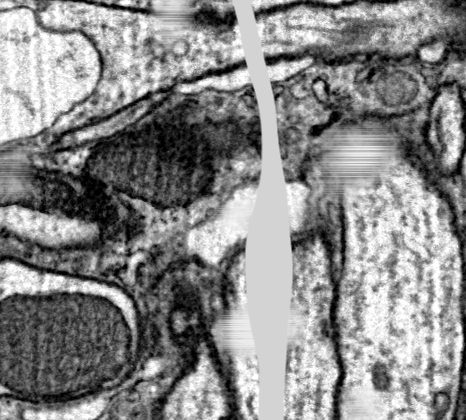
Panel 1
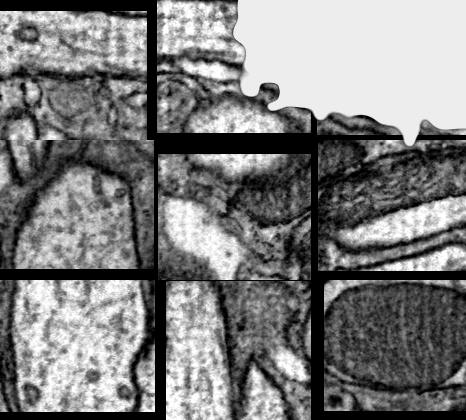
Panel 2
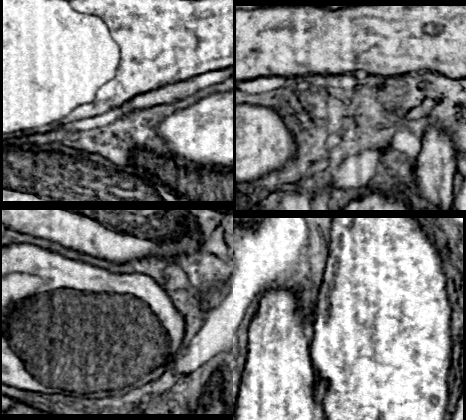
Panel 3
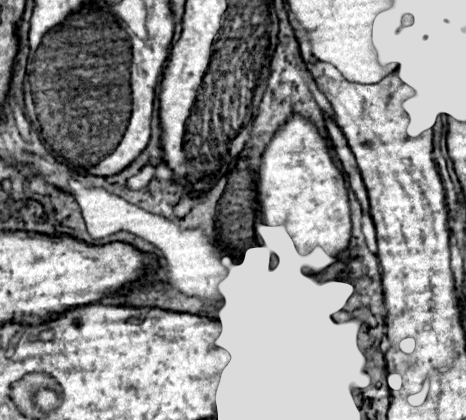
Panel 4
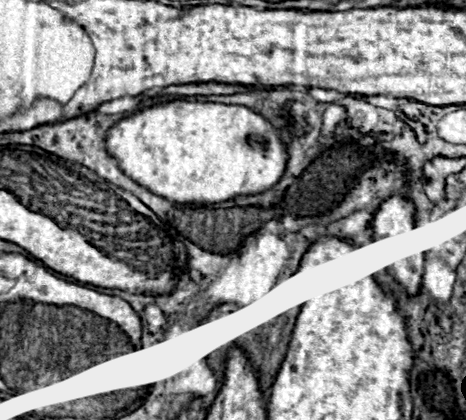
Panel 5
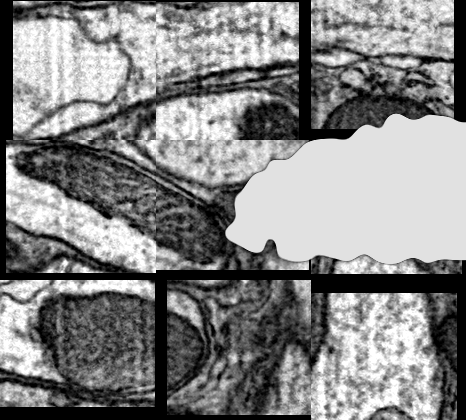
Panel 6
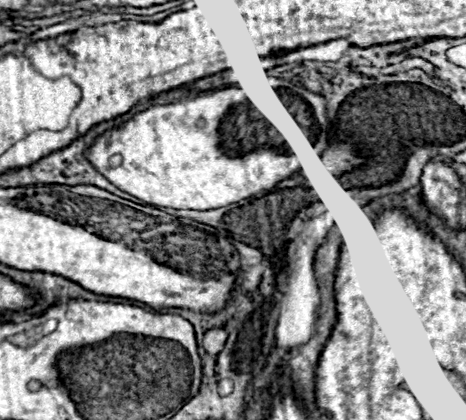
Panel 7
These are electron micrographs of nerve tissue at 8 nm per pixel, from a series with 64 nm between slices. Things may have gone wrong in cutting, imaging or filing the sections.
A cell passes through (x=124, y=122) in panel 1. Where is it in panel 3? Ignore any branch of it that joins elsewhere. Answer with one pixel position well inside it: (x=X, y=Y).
(x=173, y=93)

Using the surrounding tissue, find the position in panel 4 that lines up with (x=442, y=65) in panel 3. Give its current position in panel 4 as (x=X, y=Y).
(x=401, y=402)

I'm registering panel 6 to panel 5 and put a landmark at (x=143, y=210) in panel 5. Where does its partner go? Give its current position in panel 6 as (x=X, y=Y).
(x=173, y=191)

